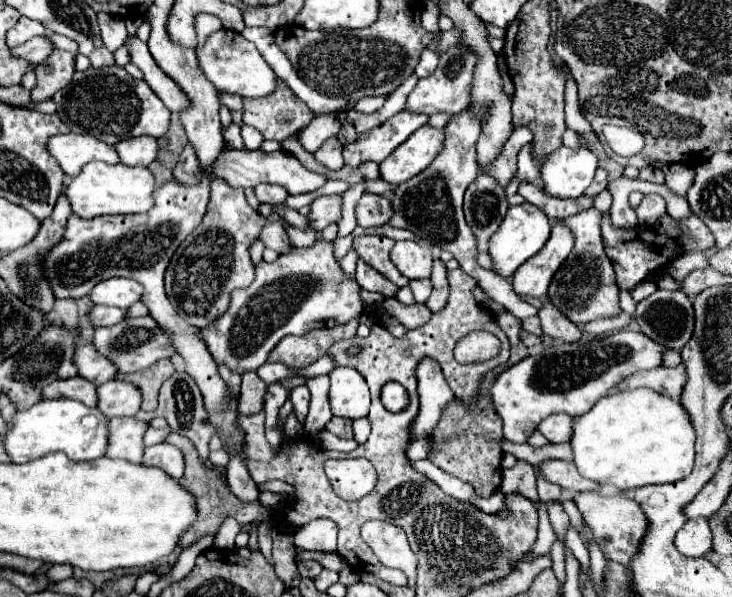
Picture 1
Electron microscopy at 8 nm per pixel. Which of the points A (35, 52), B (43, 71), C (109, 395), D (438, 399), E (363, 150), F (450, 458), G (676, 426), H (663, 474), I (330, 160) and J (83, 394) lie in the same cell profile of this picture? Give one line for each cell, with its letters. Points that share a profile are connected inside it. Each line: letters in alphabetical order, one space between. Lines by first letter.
A
B
C
D
E
F
G H
I
J

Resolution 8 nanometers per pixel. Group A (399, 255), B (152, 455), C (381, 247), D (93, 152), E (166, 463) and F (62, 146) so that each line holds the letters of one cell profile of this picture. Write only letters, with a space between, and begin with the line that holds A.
A
B E
C
D F

